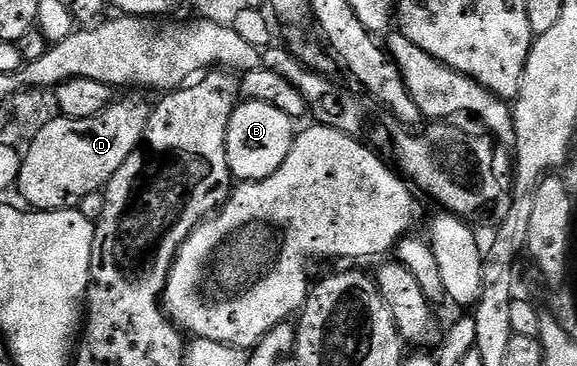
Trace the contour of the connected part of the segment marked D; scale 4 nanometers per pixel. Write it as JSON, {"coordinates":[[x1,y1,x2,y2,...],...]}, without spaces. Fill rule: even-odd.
{"coordinates":[[127,97,124,101,112,100,105,111,89,119,52,116,51,121,30,138,28,145,31,146,23,153,17,193,35,211,76,208,85,195,93,195,106,187,117,167,143,142,151,110,145,98]]}

